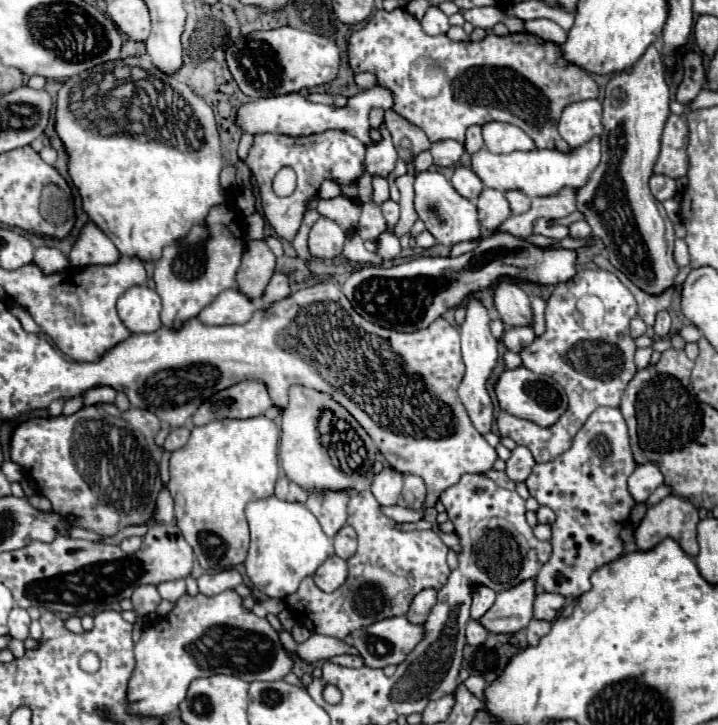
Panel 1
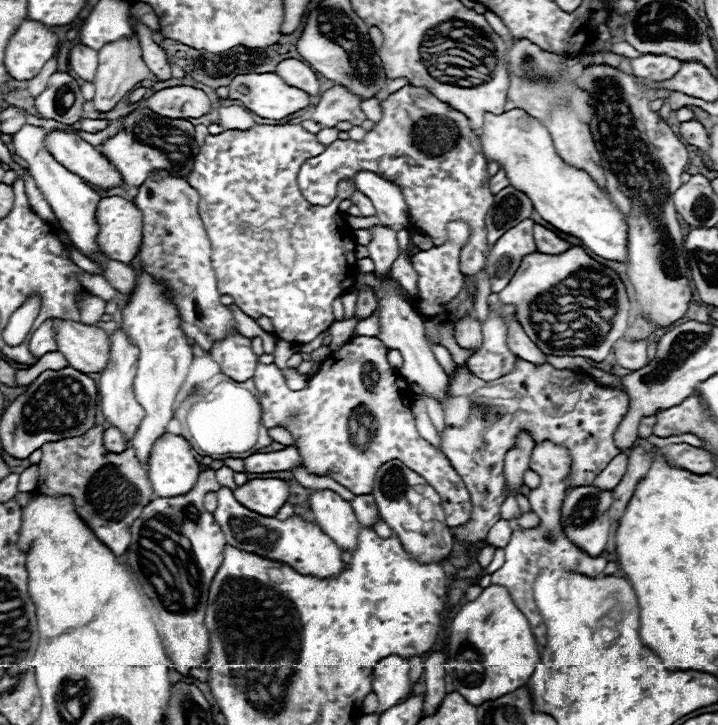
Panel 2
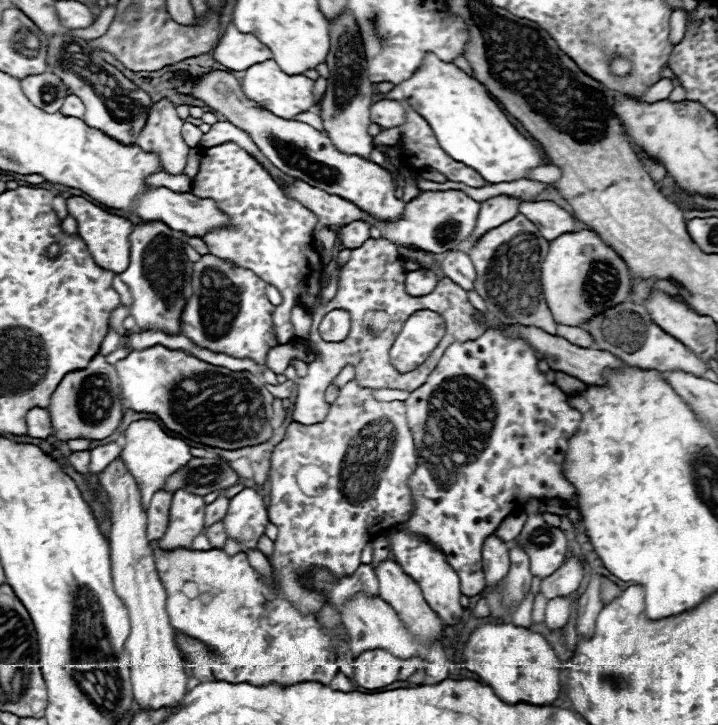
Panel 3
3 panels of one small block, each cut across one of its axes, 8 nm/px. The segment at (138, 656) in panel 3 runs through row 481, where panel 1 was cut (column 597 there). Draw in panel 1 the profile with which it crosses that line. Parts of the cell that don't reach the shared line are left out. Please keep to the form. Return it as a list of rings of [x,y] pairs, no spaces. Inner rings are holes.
[[[582,100],[568,104],[560,116],[558,132],[570,148],[586,144],[592,136],[602,134],[602,104],[598,100]]]

